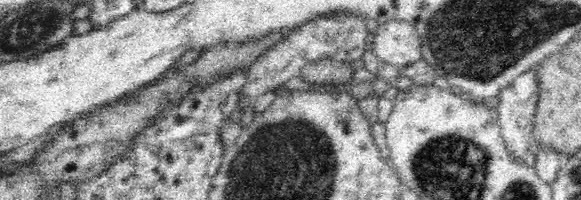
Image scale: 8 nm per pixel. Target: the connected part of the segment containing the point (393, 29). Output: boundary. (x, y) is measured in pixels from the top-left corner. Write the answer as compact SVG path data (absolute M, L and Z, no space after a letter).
M390 19L378 25L373 52L384 63L405 66L423 57L420 34L411 21Z

